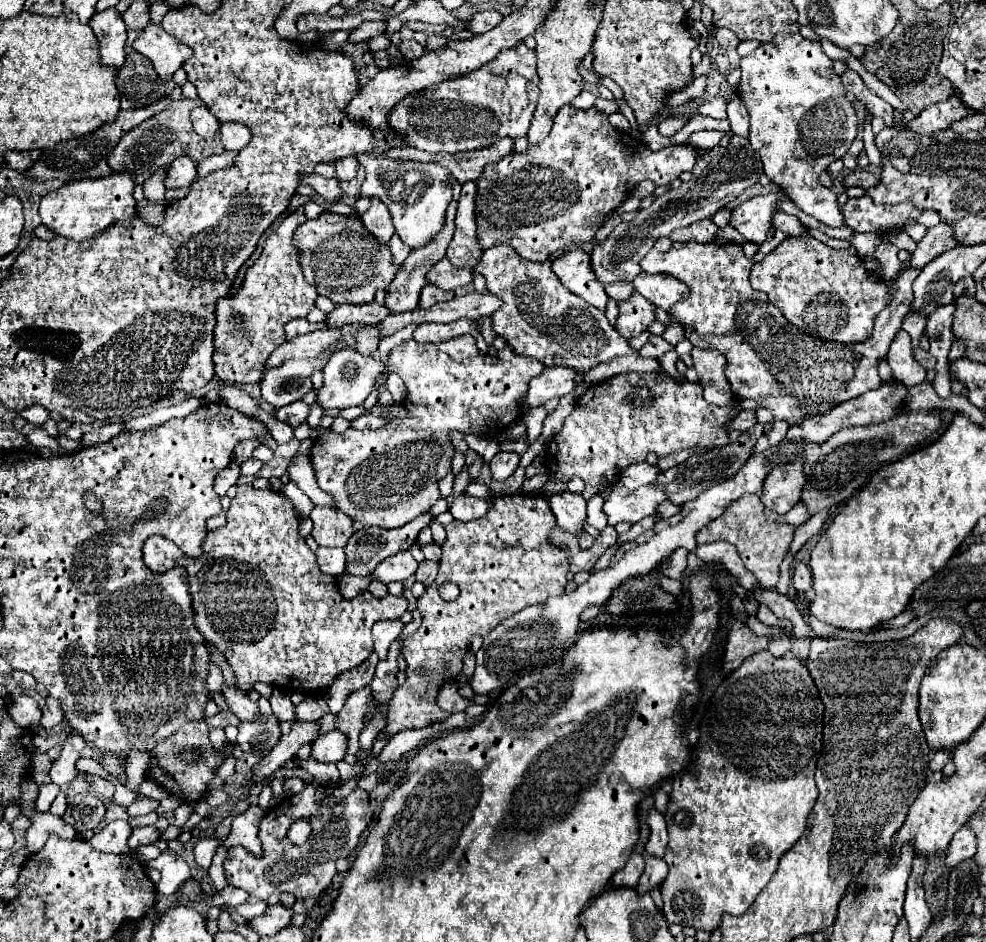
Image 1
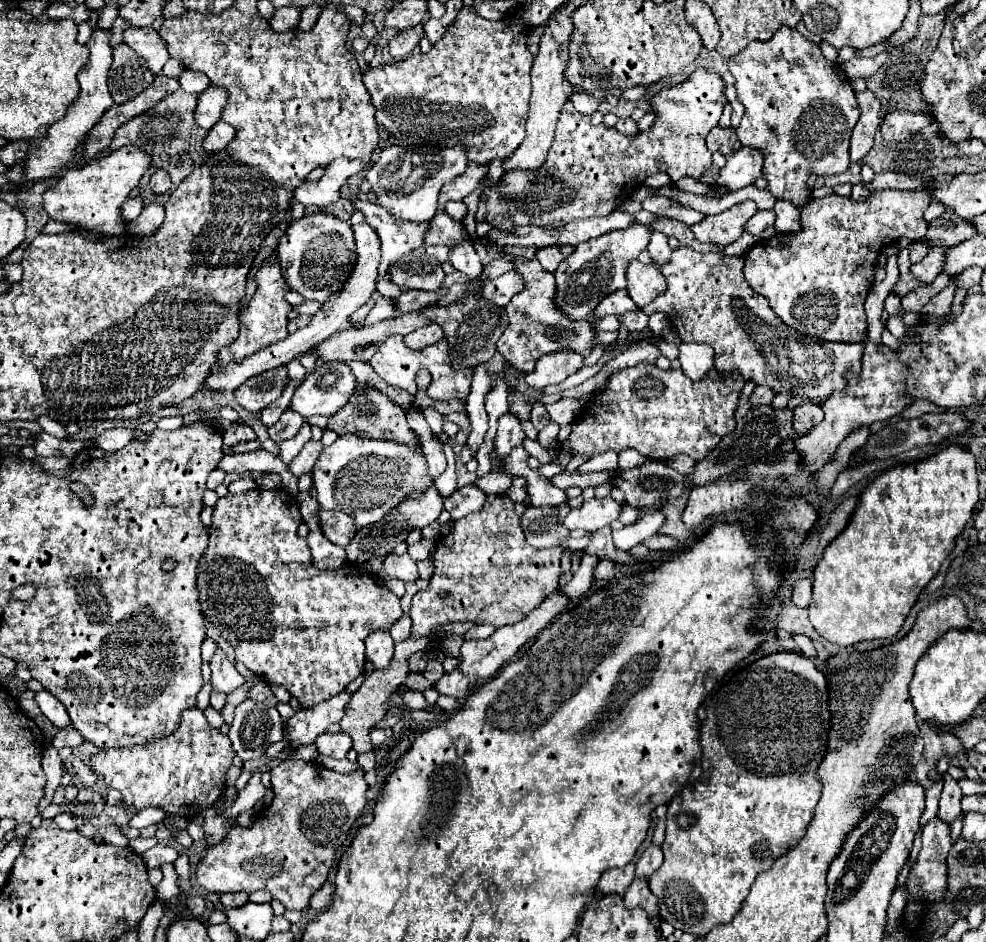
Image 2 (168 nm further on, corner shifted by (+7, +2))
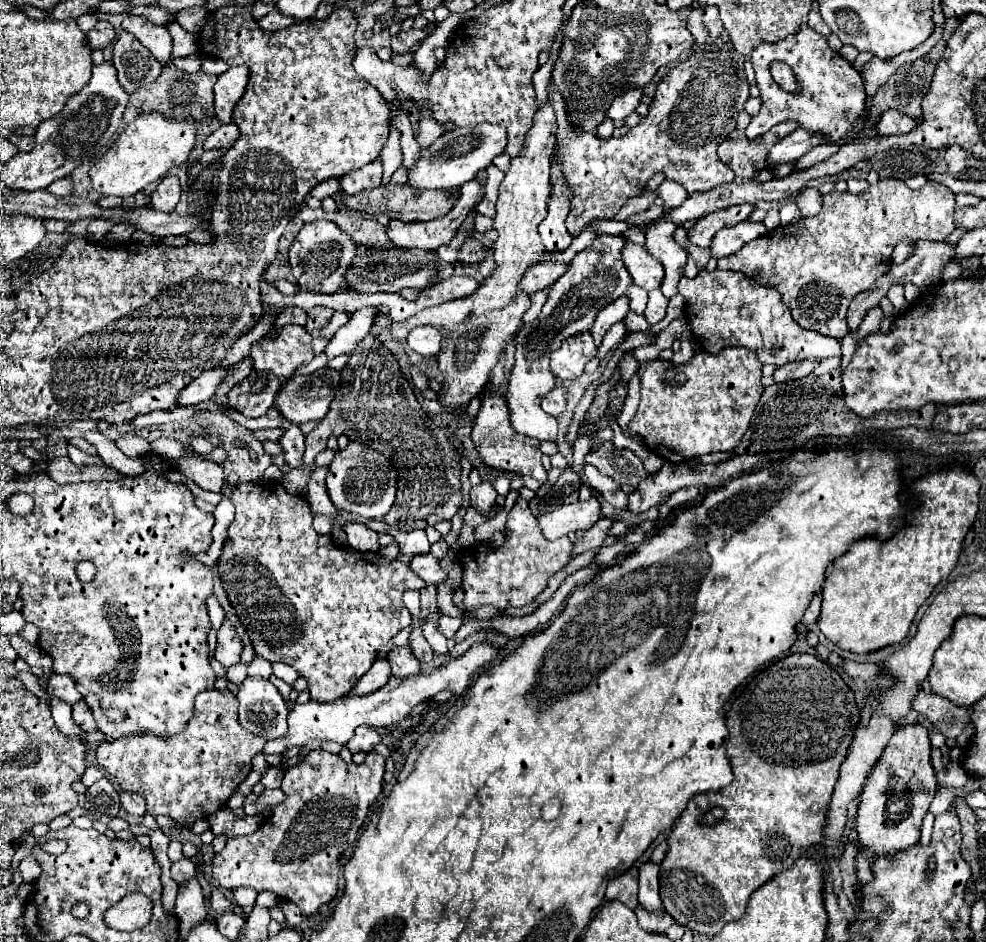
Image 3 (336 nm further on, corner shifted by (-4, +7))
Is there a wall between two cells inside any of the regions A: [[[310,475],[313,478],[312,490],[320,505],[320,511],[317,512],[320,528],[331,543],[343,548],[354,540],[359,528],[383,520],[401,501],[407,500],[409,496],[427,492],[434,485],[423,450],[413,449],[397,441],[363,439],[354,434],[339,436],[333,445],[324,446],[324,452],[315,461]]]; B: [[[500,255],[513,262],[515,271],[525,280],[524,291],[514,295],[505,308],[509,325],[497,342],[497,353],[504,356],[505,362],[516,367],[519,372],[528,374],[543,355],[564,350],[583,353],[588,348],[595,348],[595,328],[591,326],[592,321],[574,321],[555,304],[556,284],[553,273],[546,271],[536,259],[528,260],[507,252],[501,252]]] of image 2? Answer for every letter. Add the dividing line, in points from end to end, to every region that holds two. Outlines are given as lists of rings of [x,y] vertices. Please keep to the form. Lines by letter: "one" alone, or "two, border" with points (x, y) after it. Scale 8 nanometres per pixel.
A: two, border (320, 508), (345, 512), (358, 528)
B: one

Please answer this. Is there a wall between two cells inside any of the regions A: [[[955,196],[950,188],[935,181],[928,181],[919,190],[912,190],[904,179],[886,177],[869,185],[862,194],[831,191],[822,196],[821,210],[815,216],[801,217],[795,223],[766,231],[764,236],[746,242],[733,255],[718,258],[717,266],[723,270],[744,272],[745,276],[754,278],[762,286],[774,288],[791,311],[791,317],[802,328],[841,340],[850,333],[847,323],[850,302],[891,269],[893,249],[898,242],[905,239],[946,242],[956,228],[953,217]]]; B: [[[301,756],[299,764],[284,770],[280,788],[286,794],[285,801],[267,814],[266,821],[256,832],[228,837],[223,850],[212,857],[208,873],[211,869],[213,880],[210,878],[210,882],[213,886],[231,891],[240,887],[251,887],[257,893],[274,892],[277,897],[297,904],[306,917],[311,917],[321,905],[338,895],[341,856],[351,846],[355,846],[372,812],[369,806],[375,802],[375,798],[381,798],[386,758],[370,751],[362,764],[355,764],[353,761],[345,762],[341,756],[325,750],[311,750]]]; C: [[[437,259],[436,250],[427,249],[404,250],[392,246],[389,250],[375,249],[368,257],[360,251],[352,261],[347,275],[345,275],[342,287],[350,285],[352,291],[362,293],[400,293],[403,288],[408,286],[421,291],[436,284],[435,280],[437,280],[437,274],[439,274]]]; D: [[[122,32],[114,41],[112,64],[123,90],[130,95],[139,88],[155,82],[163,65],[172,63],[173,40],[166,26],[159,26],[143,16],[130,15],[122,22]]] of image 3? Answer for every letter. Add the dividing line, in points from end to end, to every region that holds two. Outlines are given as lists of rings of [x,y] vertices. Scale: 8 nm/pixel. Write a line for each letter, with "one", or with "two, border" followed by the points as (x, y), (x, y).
A: one
B: one
C: one
D: two, border (125, 31), (129, 31), (134, 35), (162, 65)

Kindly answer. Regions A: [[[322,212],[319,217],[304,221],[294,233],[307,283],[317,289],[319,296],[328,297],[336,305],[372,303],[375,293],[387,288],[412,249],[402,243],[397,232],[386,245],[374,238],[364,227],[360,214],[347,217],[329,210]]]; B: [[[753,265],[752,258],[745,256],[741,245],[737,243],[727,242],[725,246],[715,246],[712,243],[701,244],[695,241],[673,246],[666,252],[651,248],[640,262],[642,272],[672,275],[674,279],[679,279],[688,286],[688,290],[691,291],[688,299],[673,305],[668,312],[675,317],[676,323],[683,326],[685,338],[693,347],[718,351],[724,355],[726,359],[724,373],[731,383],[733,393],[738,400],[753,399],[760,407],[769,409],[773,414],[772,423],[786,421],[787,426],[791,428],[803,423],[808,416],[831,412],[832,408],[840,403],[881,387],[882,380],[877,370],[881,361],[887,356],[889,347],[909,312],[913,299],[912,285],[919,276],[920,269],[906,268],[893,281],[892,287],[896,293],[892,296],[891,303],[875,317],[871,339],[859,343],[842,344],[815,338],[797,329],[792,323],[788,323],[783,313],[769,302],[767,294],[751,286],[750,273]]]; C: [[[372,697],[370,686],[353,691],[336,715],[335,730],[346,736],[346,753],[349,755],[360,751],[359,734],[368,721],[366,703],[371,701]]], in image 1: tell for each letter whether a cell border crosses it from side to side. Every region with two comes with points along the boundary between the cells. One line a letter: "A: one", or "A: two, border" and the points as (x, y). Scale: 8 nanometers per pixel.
A: two, border (388, 244), (392, 260), (401, 266)
B: one
C: one

